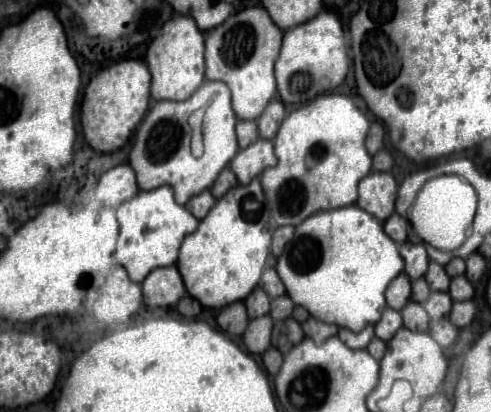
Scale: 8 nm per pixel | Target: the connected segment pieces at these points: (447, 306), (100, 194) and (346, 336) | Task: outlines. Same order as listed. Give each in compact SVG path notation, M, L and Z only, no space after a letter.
M438 291L438 293L432 293L422 305L424 305L424 309L428 311L428 315L430 315L432 319L442 319L442 317L446 317L446 315L450 313L450 309L452 309L452 299L450 299L448 293Z
M118 165L108 169L96 187L96 201L104 207L116 207L138 193L136 177L130 165Z
M368 325L368 327L364 327L364 331L358 331L358 333L340 329L338 337L344 339L344 343L348 343L348 347L352 347L352 349L364 349L370 343L370 339L374 337L374 325Z

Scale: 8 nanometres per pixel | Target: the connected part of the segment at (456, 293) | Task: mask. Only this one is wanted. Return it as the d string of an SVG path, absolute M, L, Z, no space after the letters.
M460 275L460 277L452 277L448 293L452 295L454 301L466 301L466 299L472 299L474 287L470 285L470 281L464 275Z

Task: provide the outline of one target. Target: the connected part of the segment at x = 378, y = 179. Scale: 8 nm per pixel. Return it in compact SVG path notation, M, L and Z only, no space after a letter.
M374 171L368 177L364 177L358 185L360 197L356 203L364 207L364 211L376 215L380 221L386 221L392 215L392 201L396 203L396 191L398 185L392 181L390 173Z

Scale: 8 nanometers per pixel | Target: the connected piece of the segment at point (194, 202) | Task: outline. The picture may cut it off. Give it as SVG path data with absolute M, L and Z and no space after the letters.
M202 191L200 195L192 197L192 199L186 203L186 207L188 207L188 211L192 211L192 215L196 215L196 219L204 219L206 213L210 211L210 207L212 207L214 203L216 203L214 195L212 195L210 191Z

